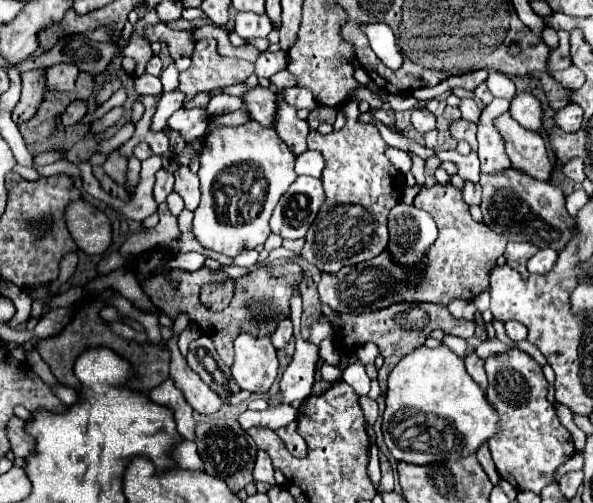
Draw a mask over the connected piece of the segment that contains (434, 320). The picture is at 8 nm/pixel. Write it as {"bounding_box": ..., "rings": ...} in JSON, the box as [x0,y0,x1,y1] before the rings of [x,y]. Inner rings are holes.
{"bounding_box":[334,303,476,393],"rings":[[[396,303],[386,309],[368,311],[368,313],[342,313],[342,319],[344,319],[344,325],[334,333],[334,339],[340,345],[340,349],[354,351],[356,347],[368,341],[378,345],[380,355],[384,357],[384,365],[378,371],[378,383],[382,387],[382,393],[386,393],[386,377],[392,371],[392,367],[410,351],[422,347],[430,331],[440,329],[444,333],[468,339],[474,335],[474,329],[476,329],[474,321],[456,319],[450,315],[446,305],[434,305],[434,303]]]}

